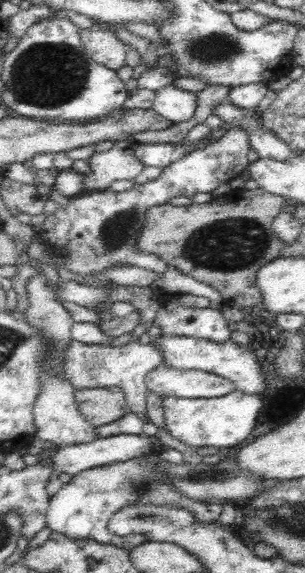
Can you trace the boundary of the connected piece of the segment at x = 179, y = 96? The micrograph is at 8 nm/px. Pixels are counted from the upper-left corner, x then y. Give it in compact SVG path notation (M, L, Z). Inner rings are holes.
M170 83L156 91L152 109L172 125L176 125L192 119L196 105L198 105L197 93L184 91Z

